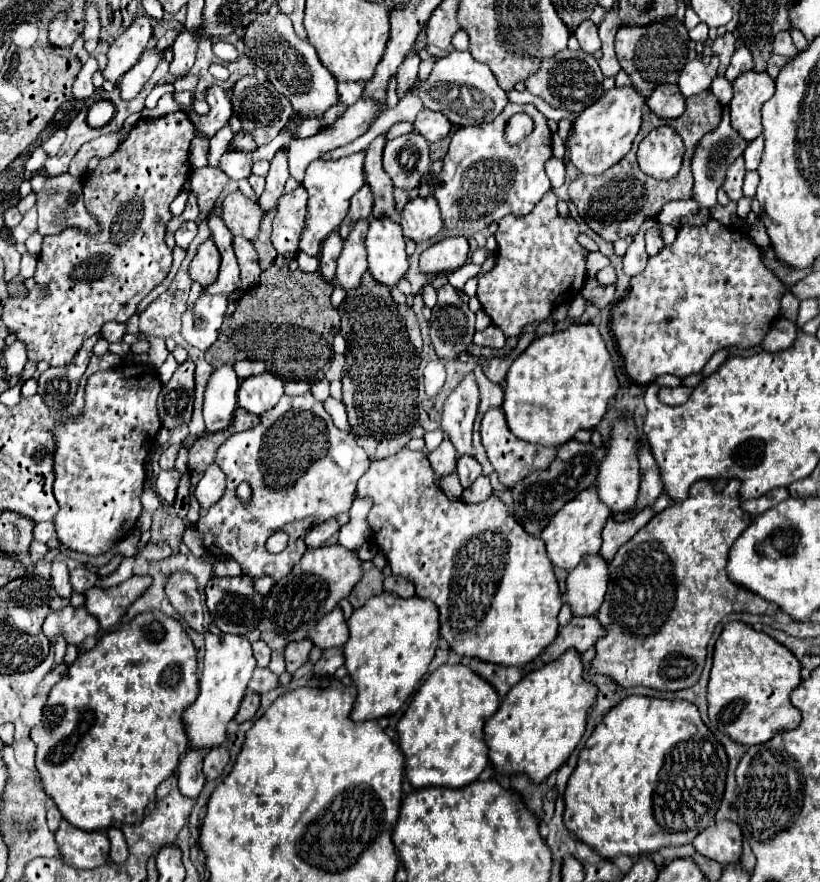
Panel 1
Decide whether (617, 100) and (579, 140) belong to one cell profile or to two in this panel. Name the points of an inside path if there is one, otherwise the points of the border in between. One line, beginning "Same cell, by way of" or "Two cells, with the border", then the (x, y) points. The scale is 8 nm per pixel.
Same cell, by way of (597, 136), (584, 139)

